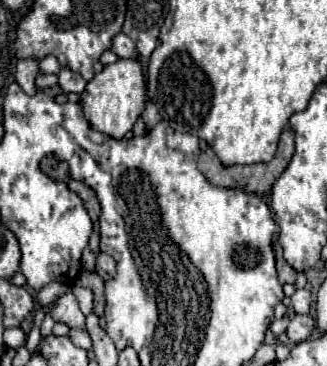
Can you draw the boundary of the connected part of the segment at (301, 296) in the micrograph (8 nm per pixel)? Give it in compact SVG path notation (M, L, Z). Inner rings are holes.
M297 289L291 297L291 305L295 307L295 313L309 313L311 309L311 293L307 289Z

